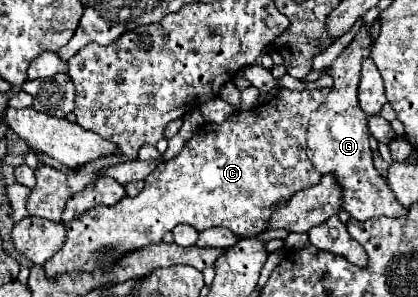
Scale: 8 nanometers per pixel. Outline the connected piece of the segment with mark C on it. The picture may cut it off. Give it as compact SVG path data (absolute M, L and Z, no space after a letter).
M281 88L273 100L251 110L235 110L223 124L203 124L173 160L159 164L157 170L145 178L145 186L135 198L125 196L115 206L95 206L81 214L81 218L69 222L65 244L45 262L45 276L55 278L63 272L89 272L97 266L111 266L129 250L161 242L163 234L171 232L179 224L189 224L195 230L225 226L241 238L263 234L277 204L285 204L295 192L315 186L321 180L321 174L317 174L307 158L305 146L309 116L325 100L327 92L329 90L297 92Z

